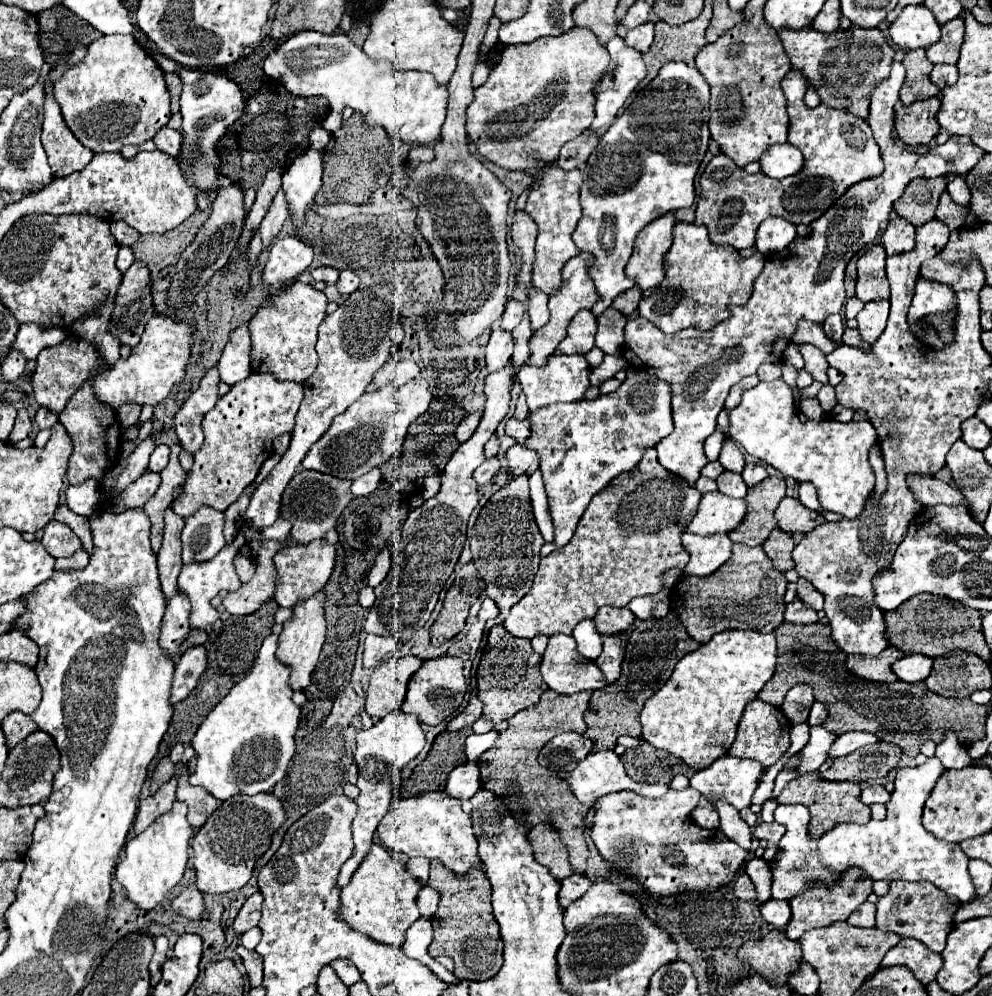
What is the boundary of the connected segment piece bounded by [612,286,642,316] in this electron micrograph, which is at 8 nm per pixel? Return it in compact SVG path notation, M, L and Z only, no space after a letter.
M630 288L628 292L624 292L624 294L620 294L614 302L612 302L612 308L616 308L616 310L620 310L620 312L624 312L626 316L630 316L636 308L638 308L638 302L642 300L642 292L640 292L640 288Z

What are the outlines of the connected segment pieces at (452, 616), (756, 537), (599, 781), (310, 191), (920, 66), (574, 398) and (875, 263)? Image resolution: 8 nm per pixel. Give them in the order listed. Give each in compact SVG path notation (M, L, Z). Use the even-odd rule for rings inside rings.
M464 564L458 570L454 584L446 592L446 600L440 610L440 616L436 618L436 622L430 628L434 646L448 642L464 628L468 610L480 598L484 588L486 588L486 584L482 578L478 578L474 564Z
M768 476L766 480L762 480L762 484L750 486L748 494L746 494L746 504L748 504L748 516L744 516L744 520L740 522L740 528L736 528L730 536L732 542L738 544L746 544L746 546L760 546L764 544L764 540L768 538L768 534L776 528L776 518L774 518L774 510L778 508L780 500L786 496L786 482L780 476Z
M602 750L602 752L596 752L596 754L588 754L586 760L580 760L580 764L576 764L576 768L568 774L566 782L570 784L572 794L574 794L582 804L588 804L588 806L592 806L596 798L606 796L606 794L612 794L612 792L620 792L620 790L634 790L634 792L638 792L640 796L658 798L664 795L669 789L668 785L634 782L634 780L626 774L620 758L618 758L614 752L610 752L610 750Z
M306 150L284 172L282 188L294 218L294 226L304 224L304 214L314 202L314 196L322 184L322 152Z
M926 50L906 52L902 64L906 68L906 80L900 90L902 104L914 104L918 100L926 100L940 94L940 88L930 82L932 62L928 62Z
M552 354L548 358L548 364L544 368L524 366L516 374L526 398L528 398L528 410L538 410L542 406L554 404L554 402L578 402L584 398L584 392L590 386L588 380L590 364L584 356L564 356L564 354Z
M882 244L870 246L858 258L858 278L856 278L856 298L862 302L890 298L890 288L886 280L886 252Z

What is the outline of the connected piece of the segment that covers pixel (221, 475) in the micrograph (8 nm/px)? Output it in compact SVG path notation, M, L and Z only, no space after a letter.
M250 374L246 380L236 382L222 398L218 398L216 406L204 416L202 428L204 428L204 444L194 454L194 466L188 472L188 478L184 482L182 494L172 502L172 510L180 518L192 516L200 506L210 506L214 510L224 512L242 492L246 486L250 486L264 464L264 460L272 454L272 440L284 432L292 432L294 418L298 412L298 406L304 398L302 384L296 382L278 382L270 374Z

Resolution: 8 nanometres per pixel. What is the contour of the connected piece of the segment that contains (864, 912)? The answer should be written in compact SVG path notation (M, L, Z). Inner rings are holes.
M864 902L856 912L850 914L850 918L846 920L850 926L858 926L858 928L874 928L876 926L876 904L874 902Z

